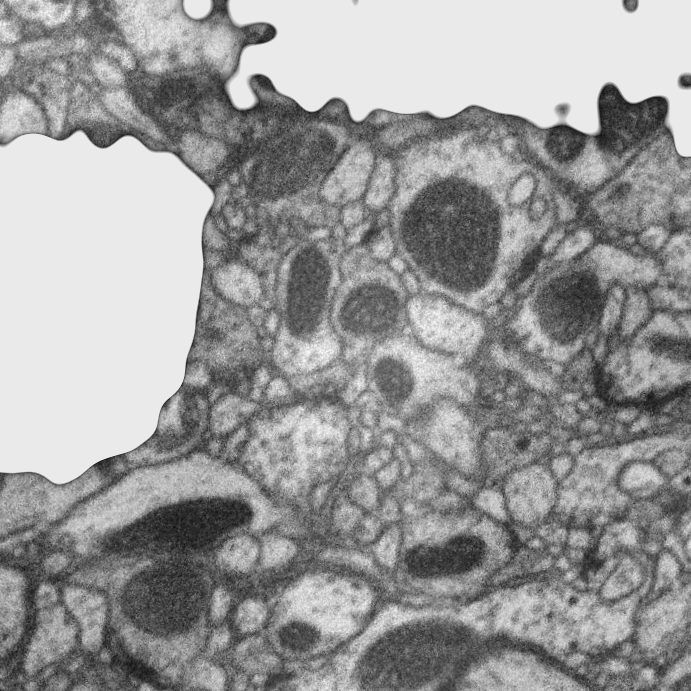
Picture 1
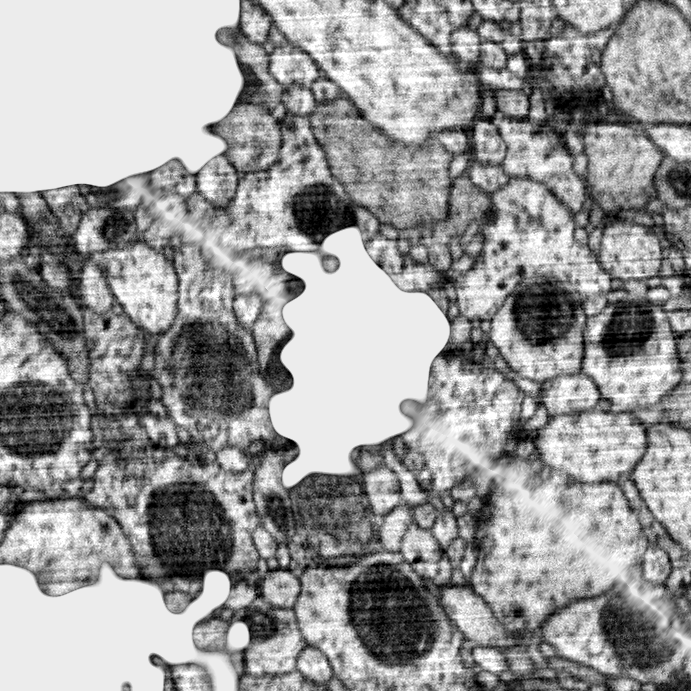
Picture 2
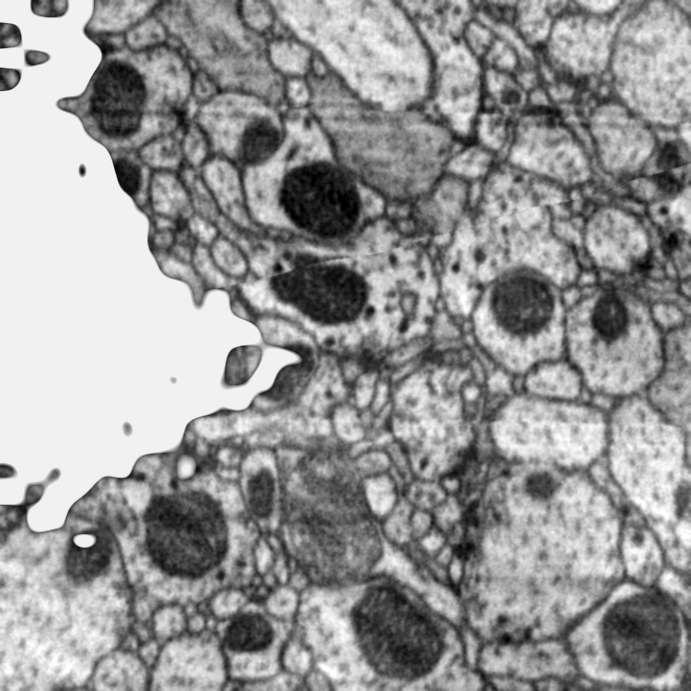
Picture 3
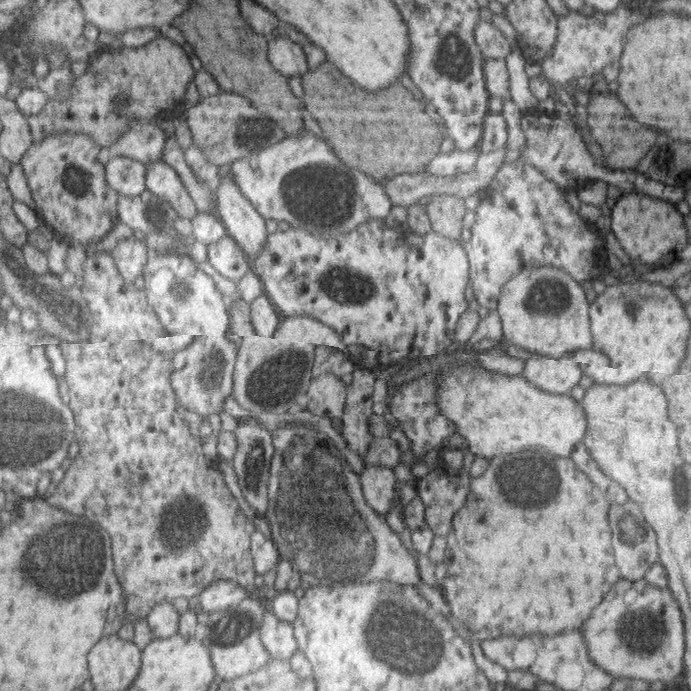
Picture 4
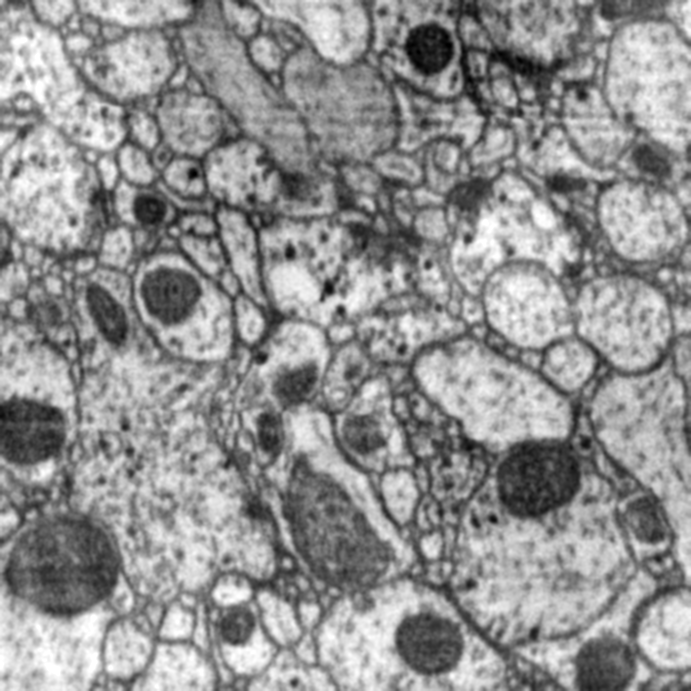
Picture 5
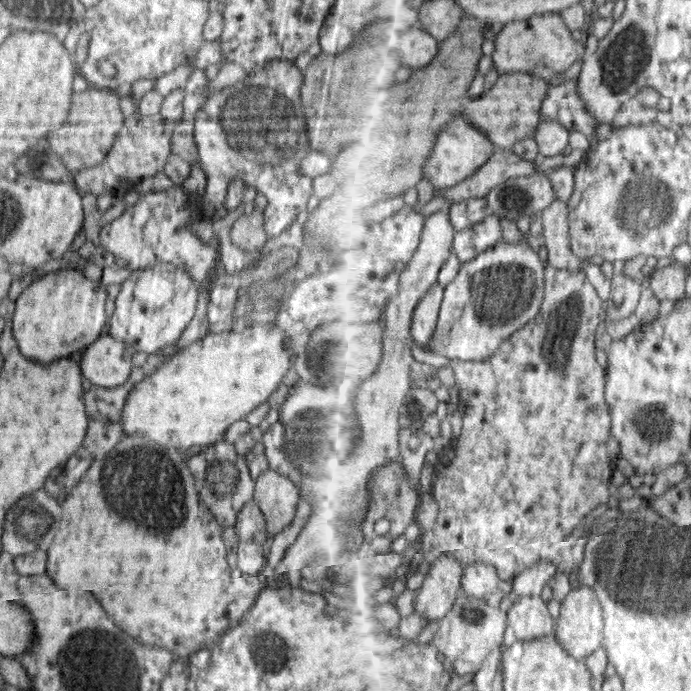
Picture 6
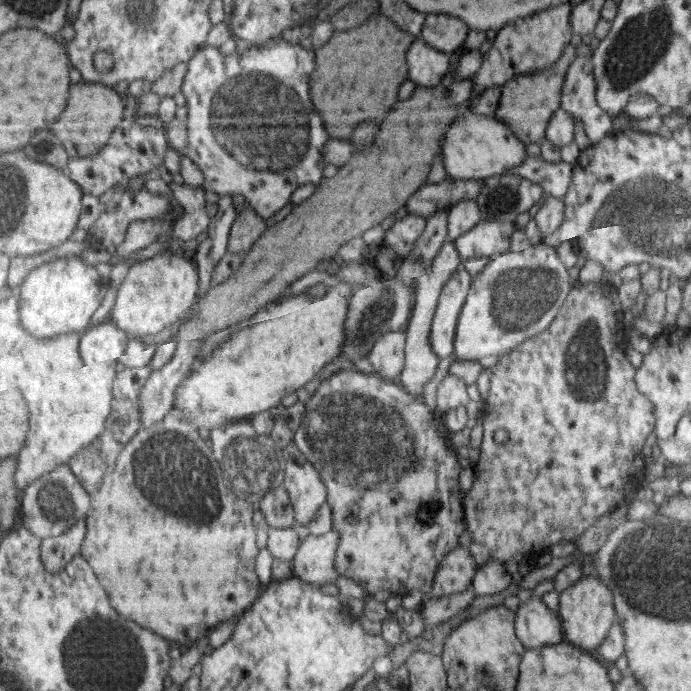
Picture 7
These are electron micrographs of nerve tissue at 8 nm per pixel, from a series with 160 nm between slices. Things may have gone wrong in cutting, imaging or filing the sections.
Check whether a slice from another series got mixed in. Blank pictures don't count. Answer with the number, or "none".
1

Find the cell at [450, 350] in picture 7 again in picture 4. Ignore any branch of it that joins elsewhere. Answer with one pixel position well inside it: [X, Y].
[264, 320]

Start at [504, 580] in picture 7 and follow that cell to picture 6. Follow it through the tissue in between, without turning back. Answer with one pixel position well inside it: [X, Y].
[480, 579]

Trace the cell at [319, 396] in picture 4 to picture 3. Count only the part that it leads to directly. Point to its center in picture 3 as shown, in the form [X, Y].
[347, 426]

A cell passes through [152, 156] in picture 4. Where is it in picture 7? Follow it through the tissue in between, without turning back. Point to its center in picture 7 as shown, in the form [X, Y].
[676, 23]

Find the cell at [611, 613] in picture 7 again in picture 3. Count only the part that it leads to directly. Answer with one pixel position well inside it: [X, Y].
[121, 678]

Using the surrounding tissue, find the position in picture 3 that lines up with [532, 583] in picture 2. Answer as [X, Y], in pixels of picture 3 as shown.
[527, 592]

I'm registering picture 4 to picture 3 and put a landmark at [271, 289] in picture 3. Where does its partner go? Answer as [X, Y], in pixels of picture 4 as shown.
[298, 286]

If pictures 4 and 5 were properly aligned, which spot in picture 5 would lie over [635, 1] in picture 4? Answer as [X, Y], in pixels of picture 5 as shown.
[619, 1]

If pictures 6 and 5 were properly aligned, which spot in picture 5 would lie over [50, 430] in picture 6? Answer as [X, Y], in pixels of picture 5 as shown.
[627, 422]

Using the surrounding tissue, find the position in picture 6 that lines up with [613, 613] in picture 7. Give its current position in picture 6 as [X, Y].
[610, 609]

